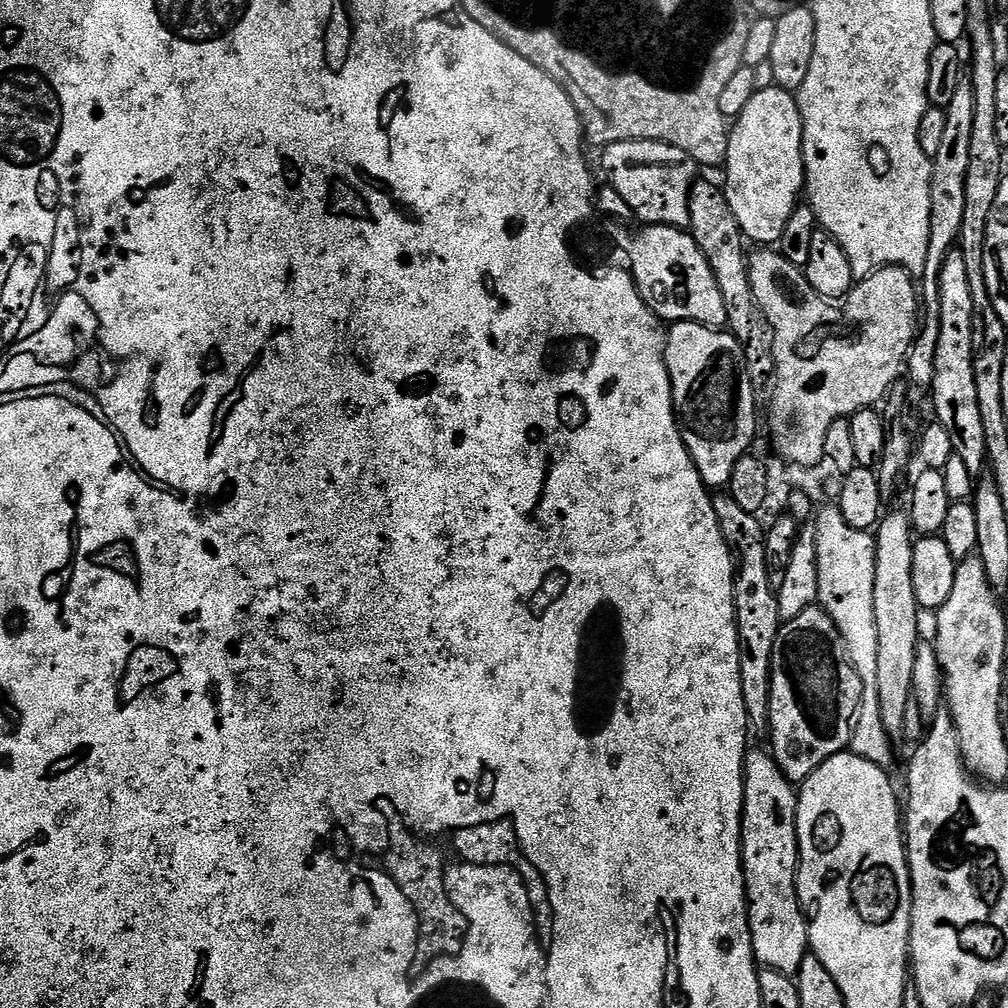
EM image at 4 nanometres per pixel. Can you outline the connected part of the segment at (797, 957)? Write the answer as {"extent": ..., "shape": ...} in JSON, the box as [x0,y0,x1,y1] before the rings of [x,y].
{"extent":[740,747,810,977],"shape":[[[753,747],[744,756],[744,809],[740,823],[740,854],[744,857],[744,885],[748,895],[748,925],[752,949],[760,968],[796,977],[802,962],[810,955],[808,921],[796,893],[796,873],[800,862],[800,843],[796,837],[797,789],[782,774],[771,751]]]}

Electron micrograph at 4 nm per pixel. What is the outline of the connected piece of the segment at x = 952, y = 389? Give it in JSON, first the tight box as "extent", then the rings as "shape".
{"extent":[930,250,987,478],"shape":[[[960,250],[949,252],[942,262],[938,278],[938,297],[941,299],[941,322],[939,323],[938,354],[934,354],[934,378],[930,385],[932,404],[936,407],[935,419],[946,426],[950,434],[952,454],[962,458],[963,465],[973,478],[985,471],[987,456],[986,436],[982,430],[981,411],[978,410],[977,387],[974,382],[974,347],[973,347],[973,295],[970,290],[970,279],[967,278],[966,259]]]}

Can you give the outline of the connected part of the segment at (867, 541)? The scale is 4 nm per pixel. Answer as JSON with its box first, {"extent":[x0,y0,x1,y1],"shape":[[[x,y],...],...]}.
{"extent":[815,507,894,770],"shape":[[[839,507],[819,509],[815,517],[816,545],[816,581],[818,582],[818,604],[834,622],[834,626],[842,634],[844,645],[848,651],[848,660],[858,670],[858,678],[862,678],[864,693],[860,699],[860,711],[856,714],[852,730],[850,751],[858,758],[866,758],[866,762],[874,762],[874,766],[885,770],[891,769],[892,748],[894,741],[886,734],[882,726],[882,714],[878,710],[878,626],[874,622],[874,574],[876,573],[876,537],[871,531],[855,528],[842,518]]]}

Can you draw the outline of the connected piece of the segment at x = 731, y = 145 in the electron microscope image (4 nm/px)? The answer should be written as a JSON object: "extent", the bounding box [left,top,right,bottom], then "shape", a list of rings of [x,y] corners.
{"extent":[722,88,806,246],"shape":[[[762,88],[756,91],[754,98],[742,110],[742,114],[735,117],[728,133],[728,159],[726,169],[728,173],[722,181],[725,198],[734,212],[738,226],[744,232],[745,241],[756,243],[756,246],[779,245],[786,222],[790,222],[790,214],[801,203],[802,193],[806,188],[804,175],[804,127],[800,117],[800,107],[796,104],[796,97],[785,88]]]}

